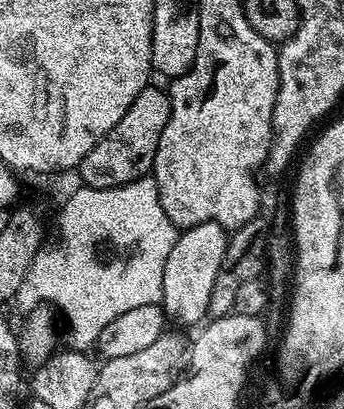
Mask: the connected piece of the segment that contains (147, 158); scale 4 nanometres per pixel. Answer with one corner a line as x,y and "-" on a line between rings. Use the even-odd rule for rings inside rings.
157,84
147,85
136,99
132,99
132,107
124,111
124,119
84,155
78,164
77,176
82,176
81,184
88,189
111,189
132,183
136,179
147,176
153,170
156,159
156,147
160,143
160,131
164,131
164,123
170,118
170,95
165,88
157,89

